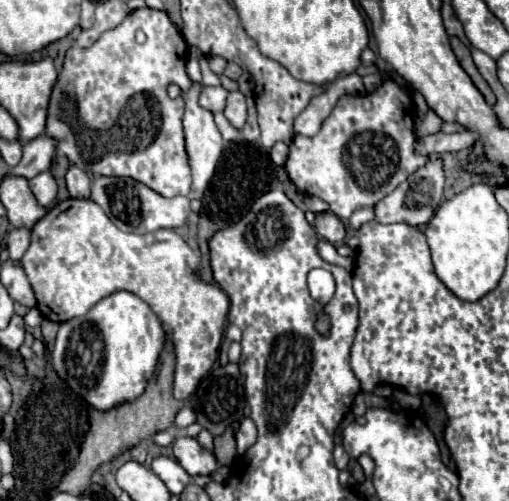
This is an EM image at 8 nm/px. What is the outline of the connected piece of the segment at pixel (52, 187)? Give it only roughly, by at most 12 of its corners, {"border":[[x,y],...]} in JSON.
{"border":[[48,171],[30,181],[40,207],[48,207],[58,191],[54,177]]}

